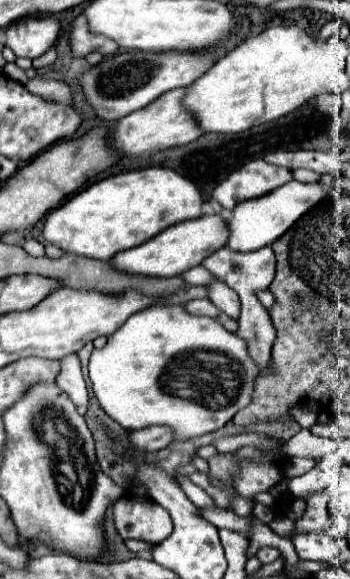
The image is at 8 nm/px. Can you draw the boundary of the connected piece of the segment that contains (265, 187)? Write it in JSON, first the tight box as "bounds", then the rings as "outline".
{"bounds":[212,158,292,212],"outline":[[[262,158],[246,162],[242,168],[234,170],[226,180],[222,180],[212,196],[220,202],[220,206],[228,212],[240,200],[252,200],[252,196],[264,196],[264,192],[272,192],[272,188],[280,188],[292,180],[292,172],[288,168],[272,166]]]}

